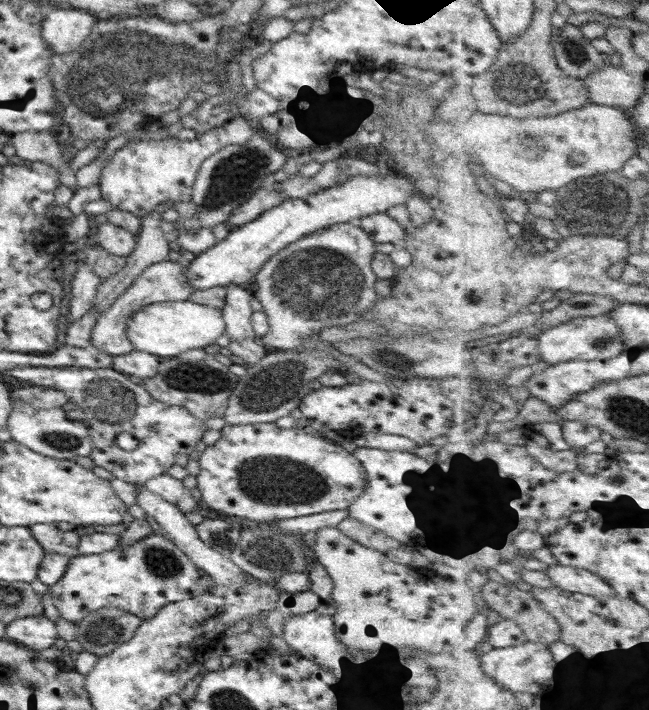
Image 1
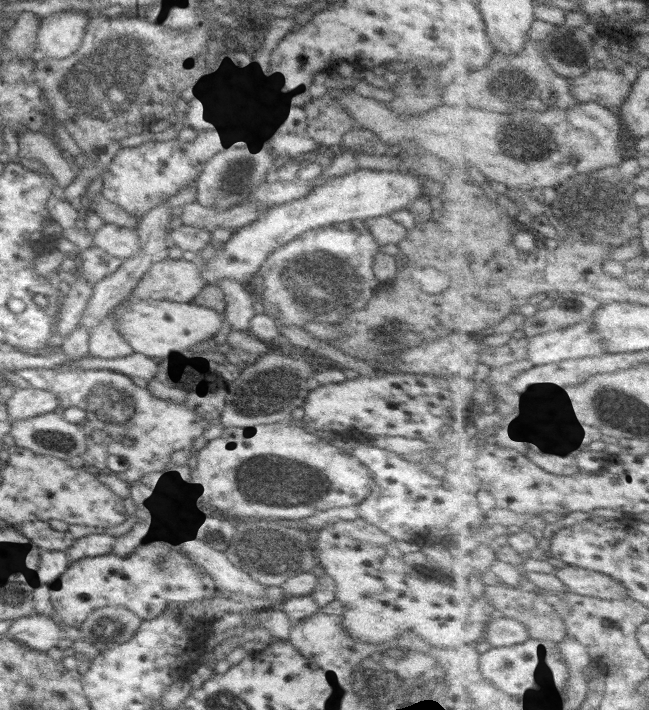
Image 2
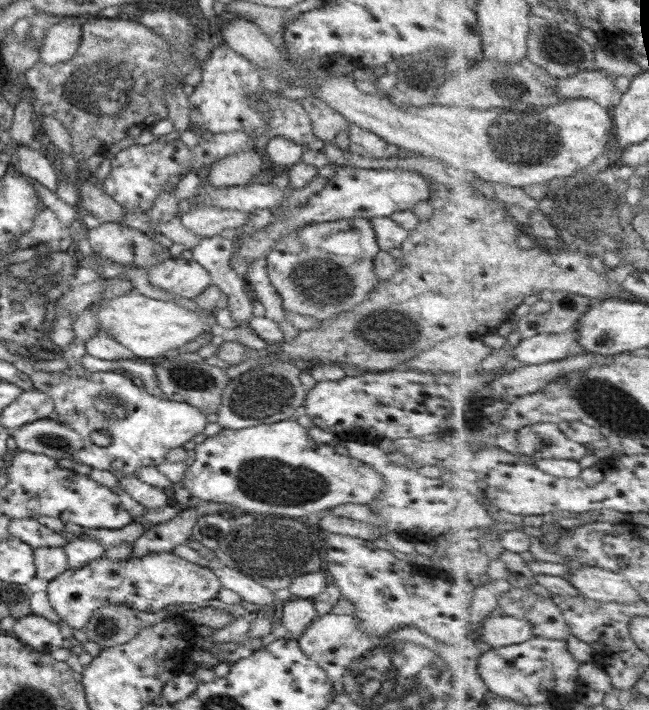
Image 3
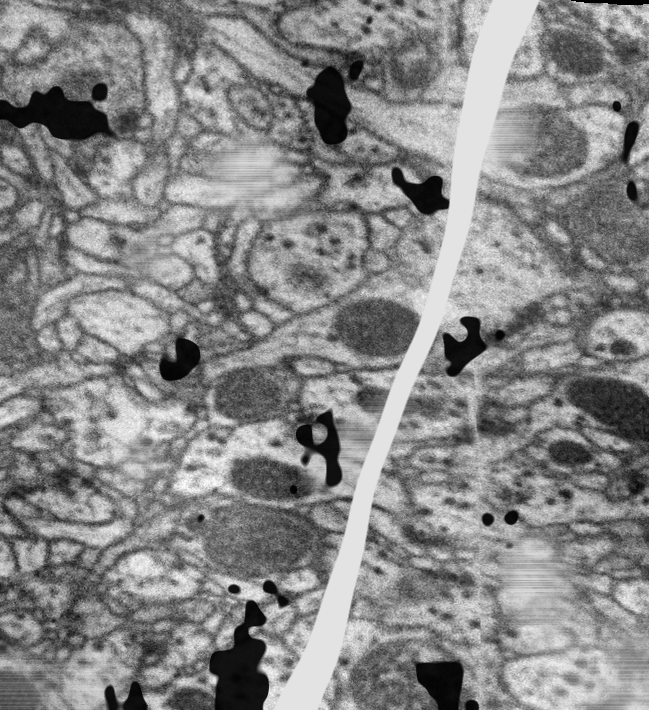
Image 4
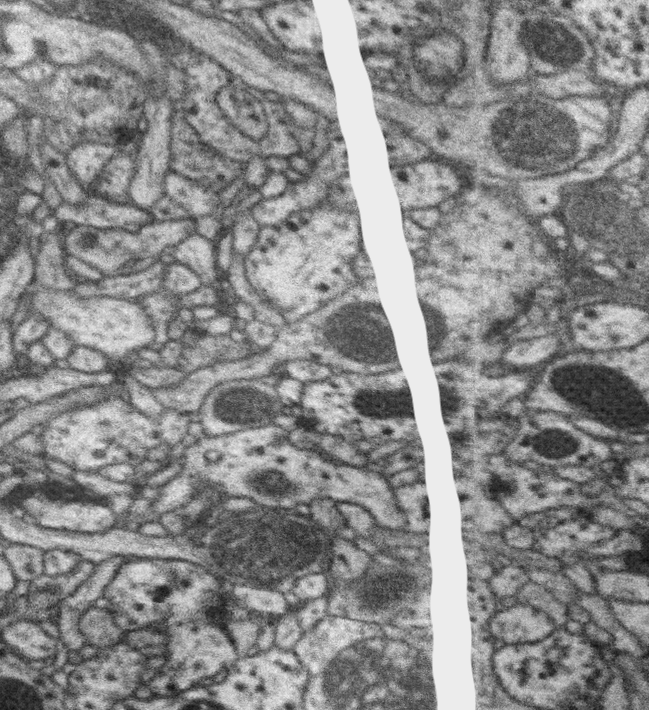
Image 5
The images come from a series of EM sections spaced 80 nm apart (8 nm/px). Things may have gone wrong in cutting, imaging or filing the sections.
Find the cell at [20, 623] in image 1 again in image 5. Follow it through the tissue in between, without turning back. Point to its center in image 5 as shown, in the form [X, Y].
[26, 639]

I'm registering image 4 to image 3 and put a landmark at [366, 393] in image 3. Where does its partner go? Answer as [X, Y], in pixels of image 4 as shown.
[358, 390]

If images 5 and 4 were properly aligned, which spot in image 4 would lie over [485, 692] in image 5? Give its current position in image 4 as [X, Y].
[490, 701]

